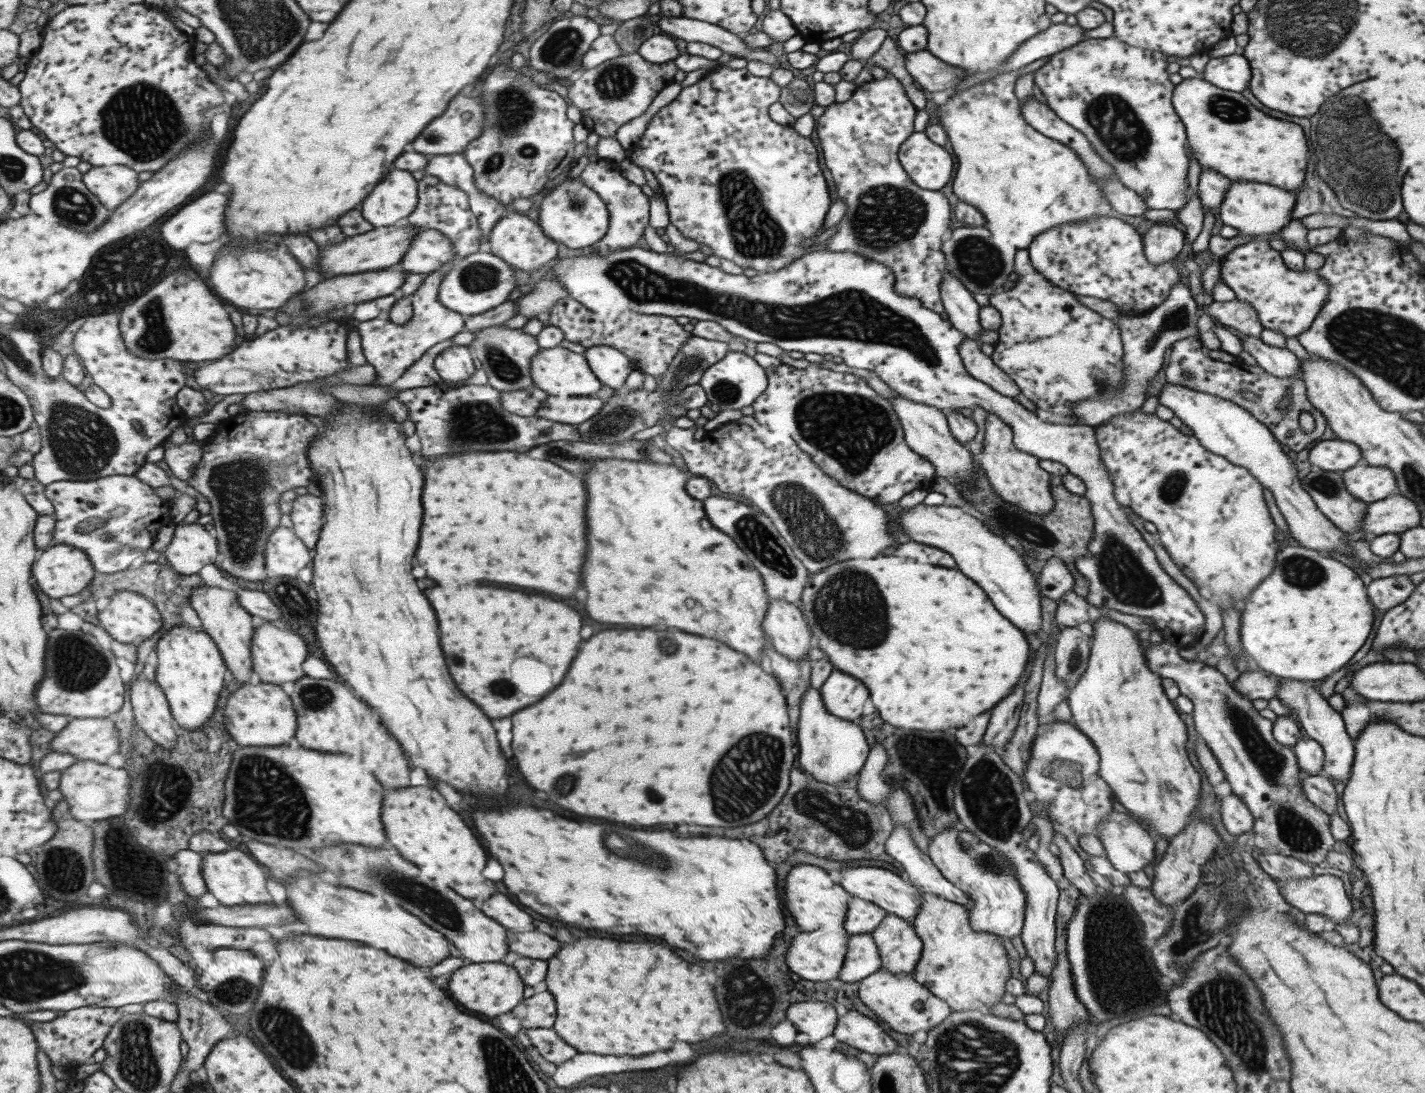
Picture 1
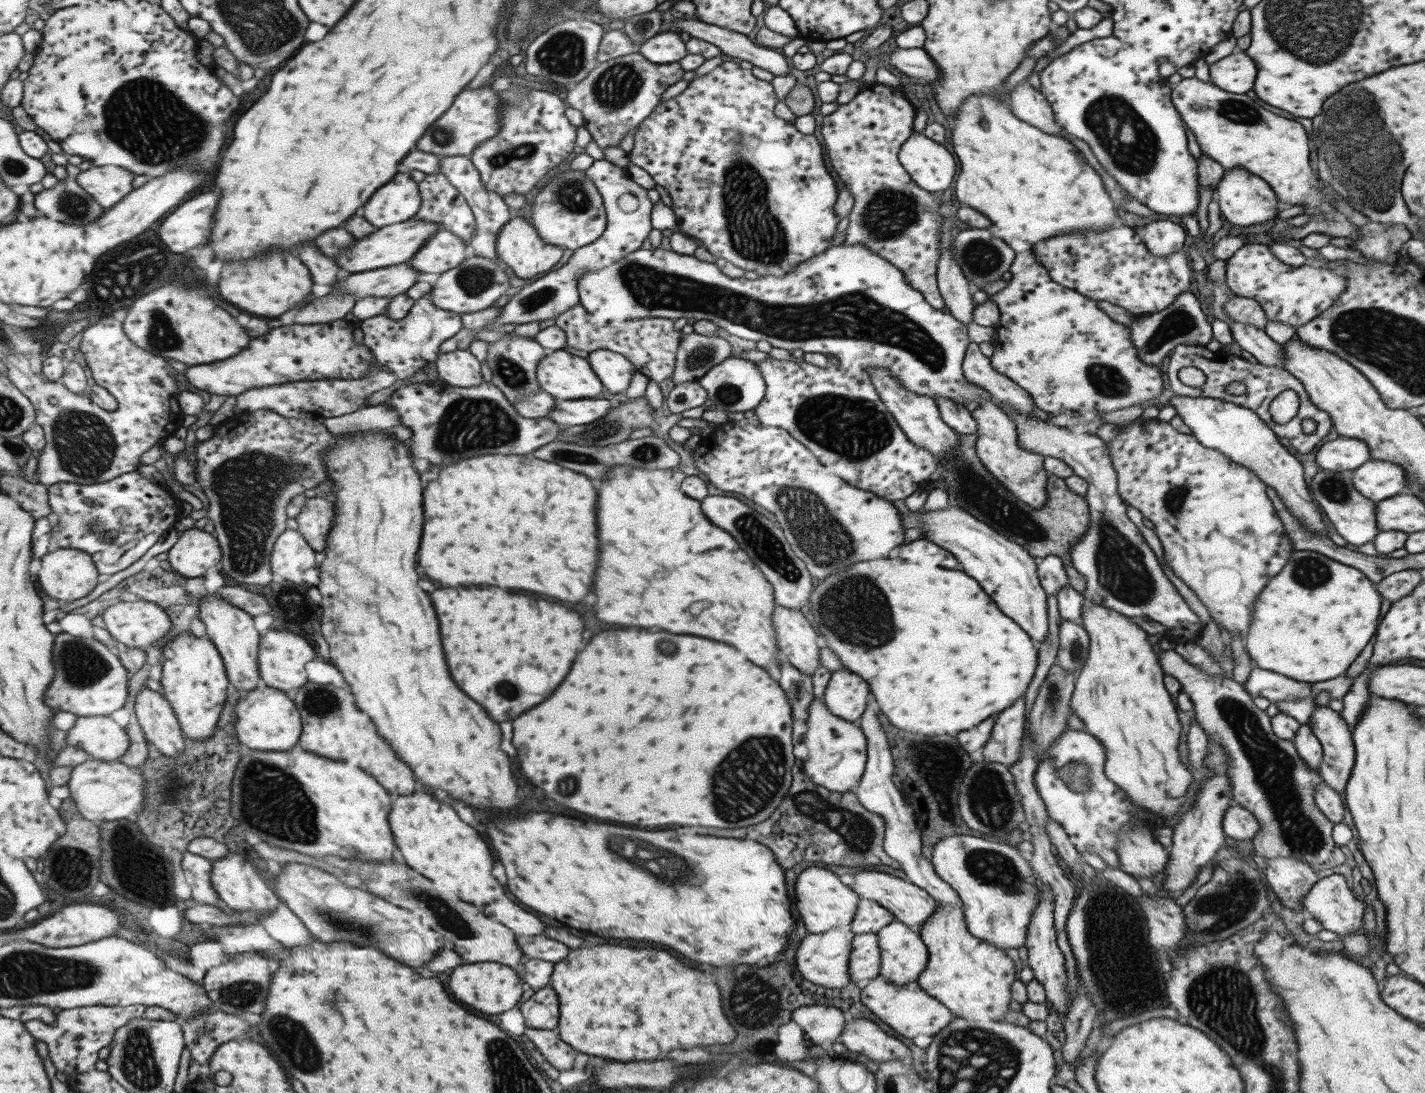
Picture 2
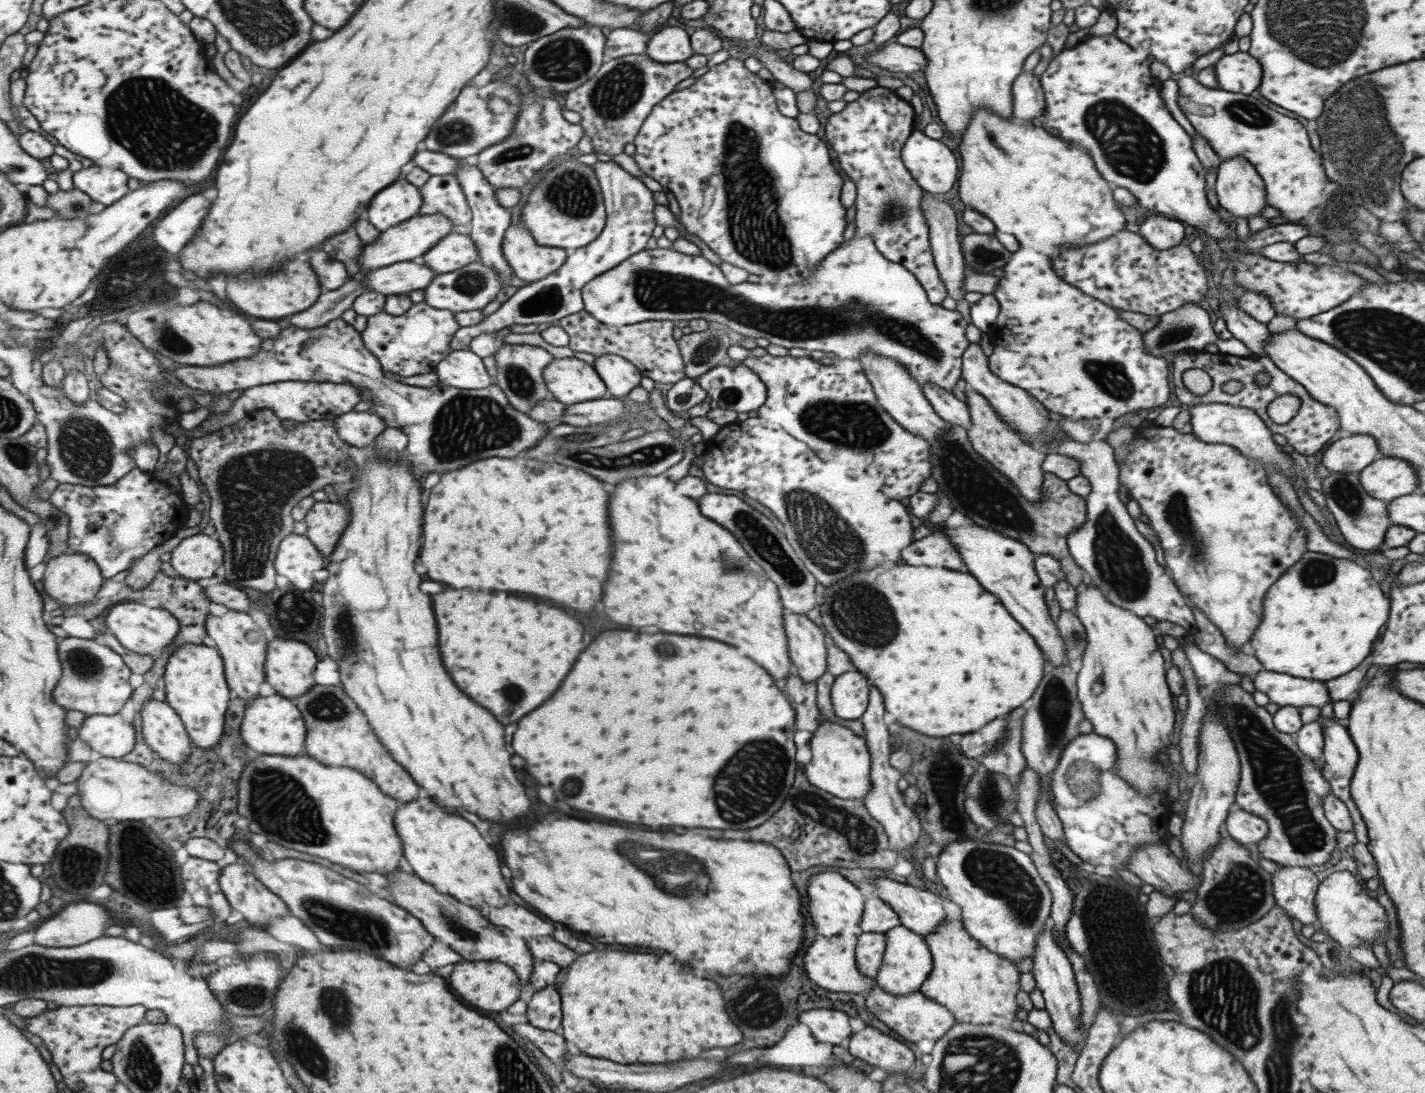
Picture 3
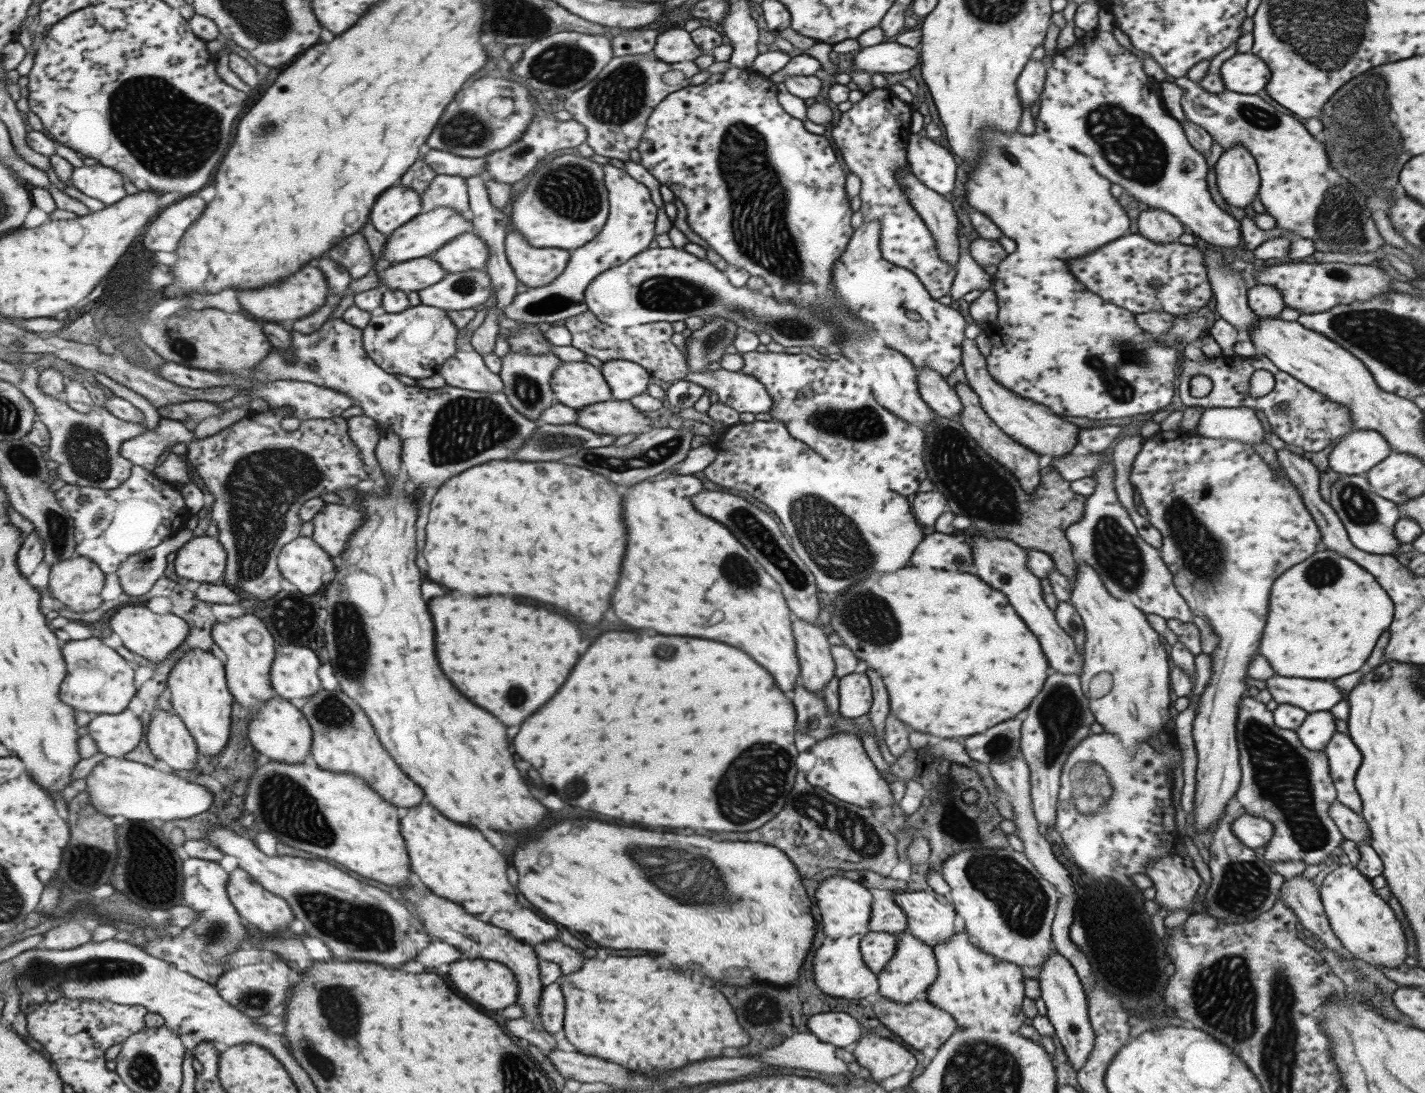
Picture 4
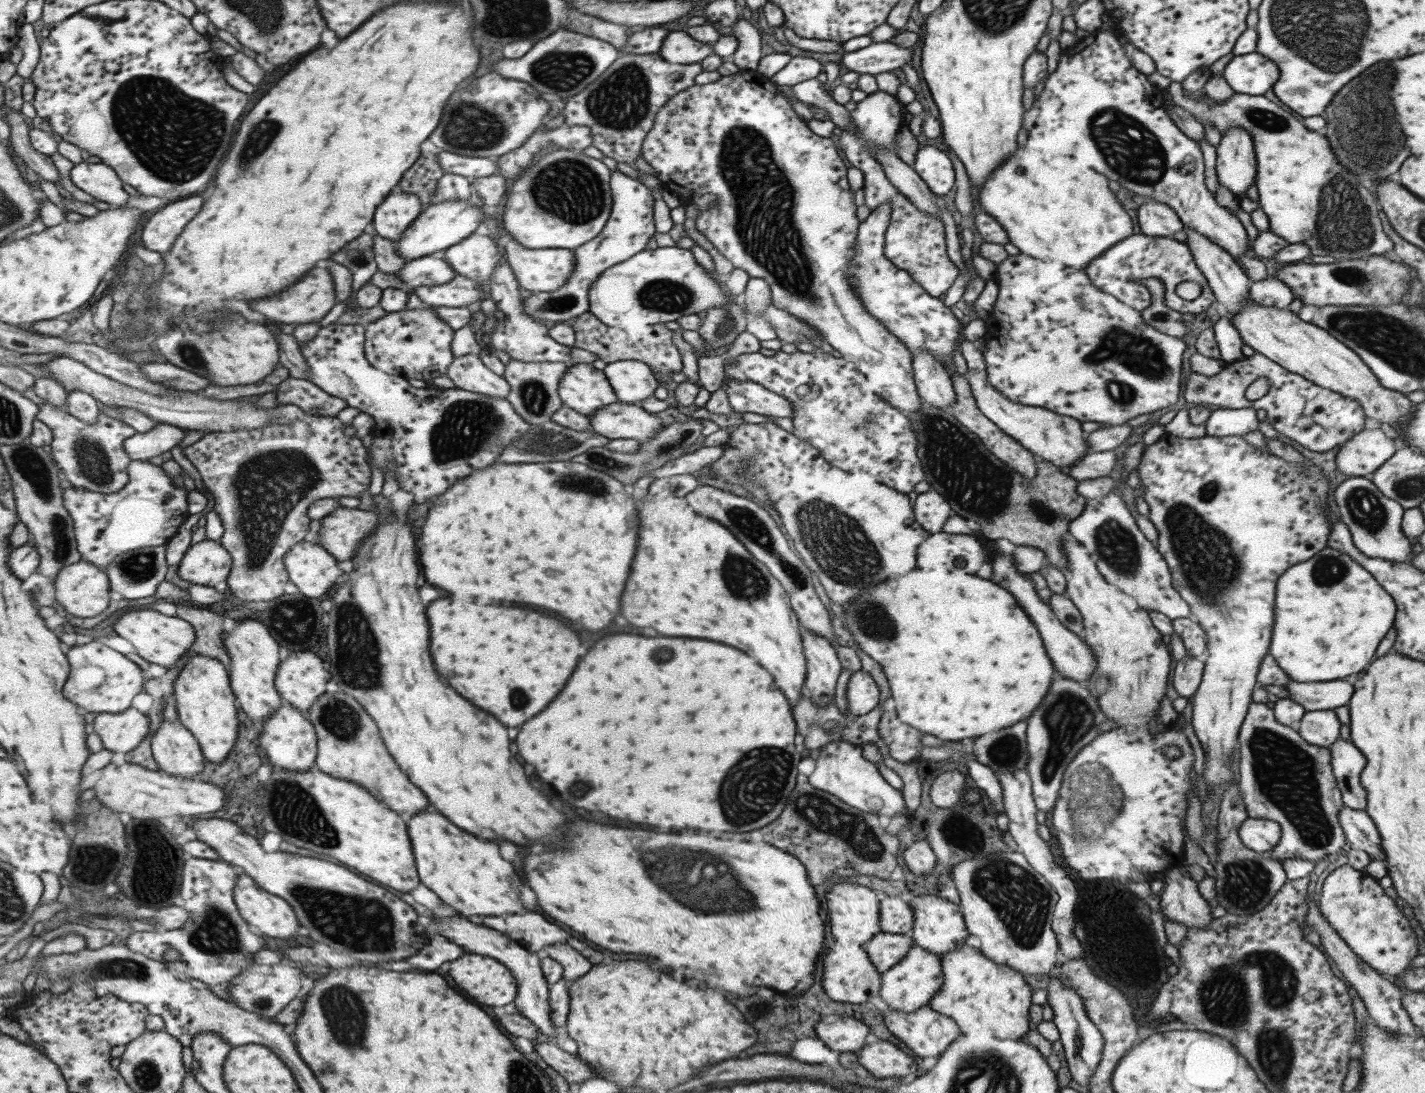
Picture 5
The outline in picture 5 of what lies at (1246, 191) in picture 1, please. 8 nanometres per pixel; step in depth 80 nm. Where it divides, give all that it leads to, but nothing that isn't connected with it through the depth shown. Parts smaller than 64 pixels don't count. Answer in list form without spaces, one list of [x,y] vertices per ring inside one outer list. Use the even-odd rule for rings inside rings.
[[[1232,126],[1221,134],[1215,157],[1216,180],[1235,196],[1243,198],[1245,190],[1254,184],[1256,158],[1250,134]]]

